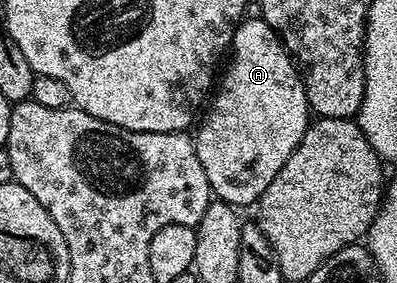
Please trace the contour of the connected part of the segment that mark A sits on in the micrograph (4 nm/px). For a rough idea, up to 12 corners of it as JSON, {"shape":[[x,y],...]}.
{"shape":[[241,19],[198,162],[255,205],[310,123],[300,68]]}

